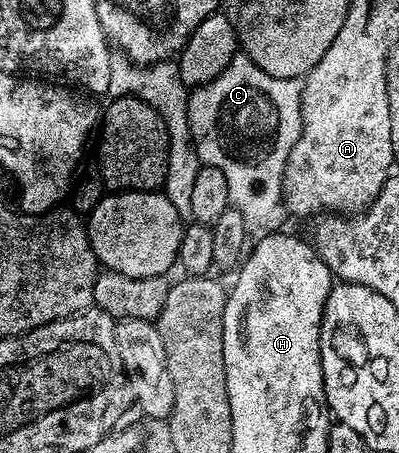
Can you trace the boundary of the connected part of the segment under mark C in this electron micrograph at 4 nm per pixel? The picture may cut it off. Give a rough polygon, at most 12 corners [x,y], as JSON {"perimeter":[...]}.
{"perimeter":[[248,56],[190,93],[199,161],[225,174],[247,232],[283,184],[302,79]]}

